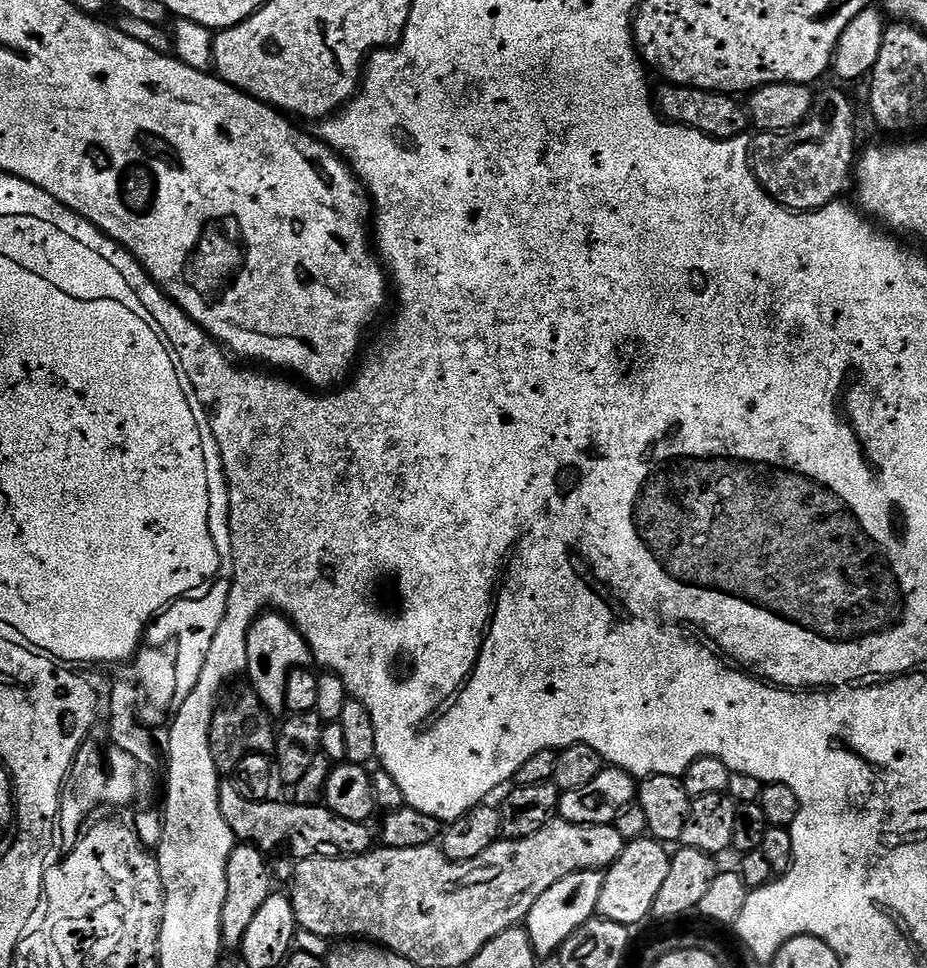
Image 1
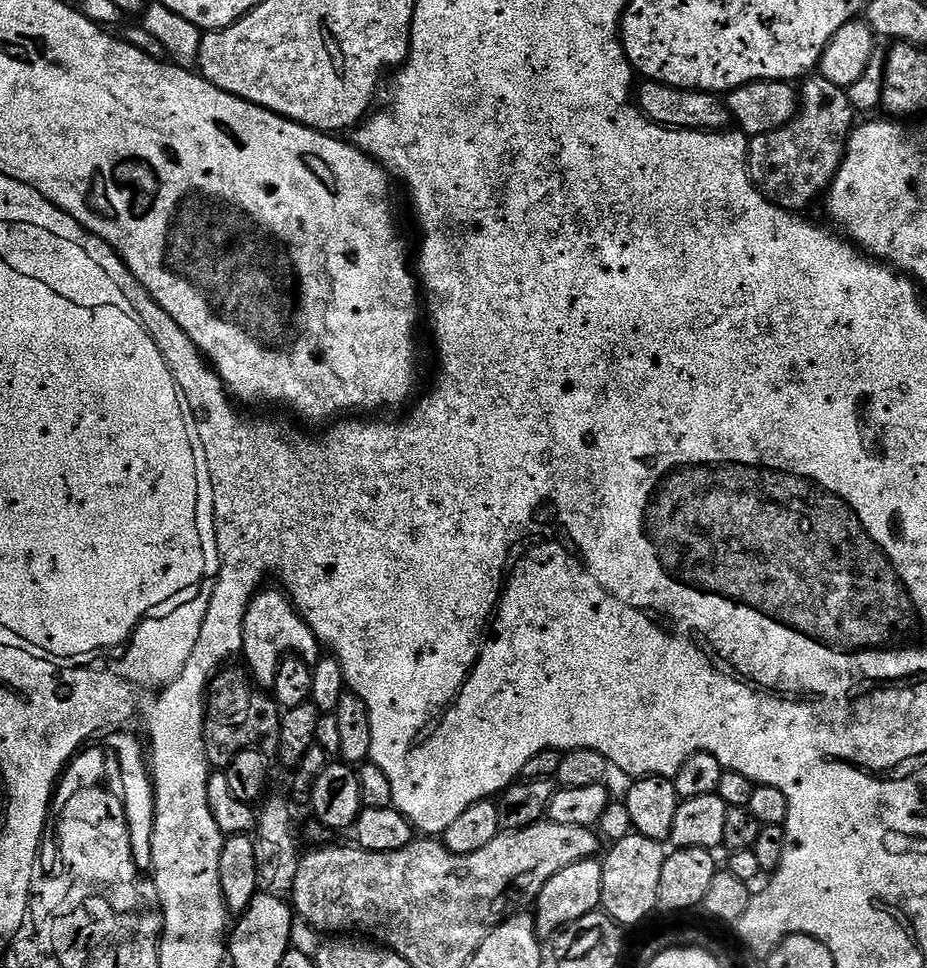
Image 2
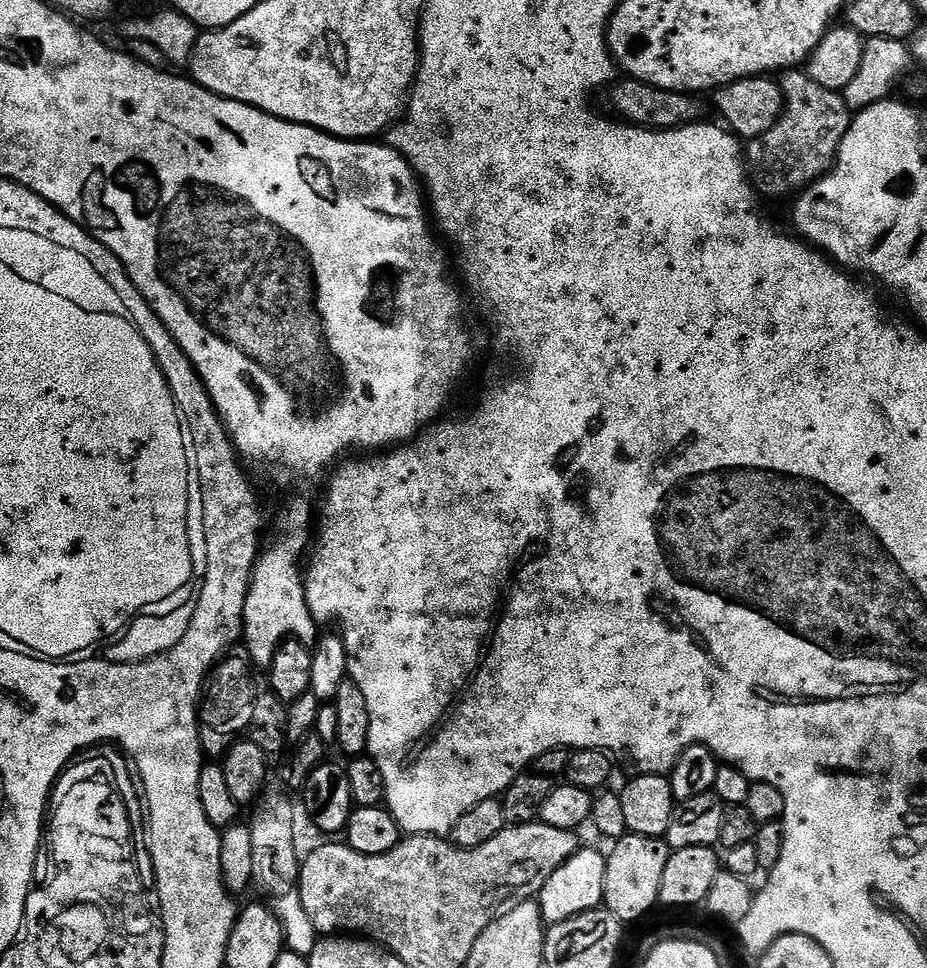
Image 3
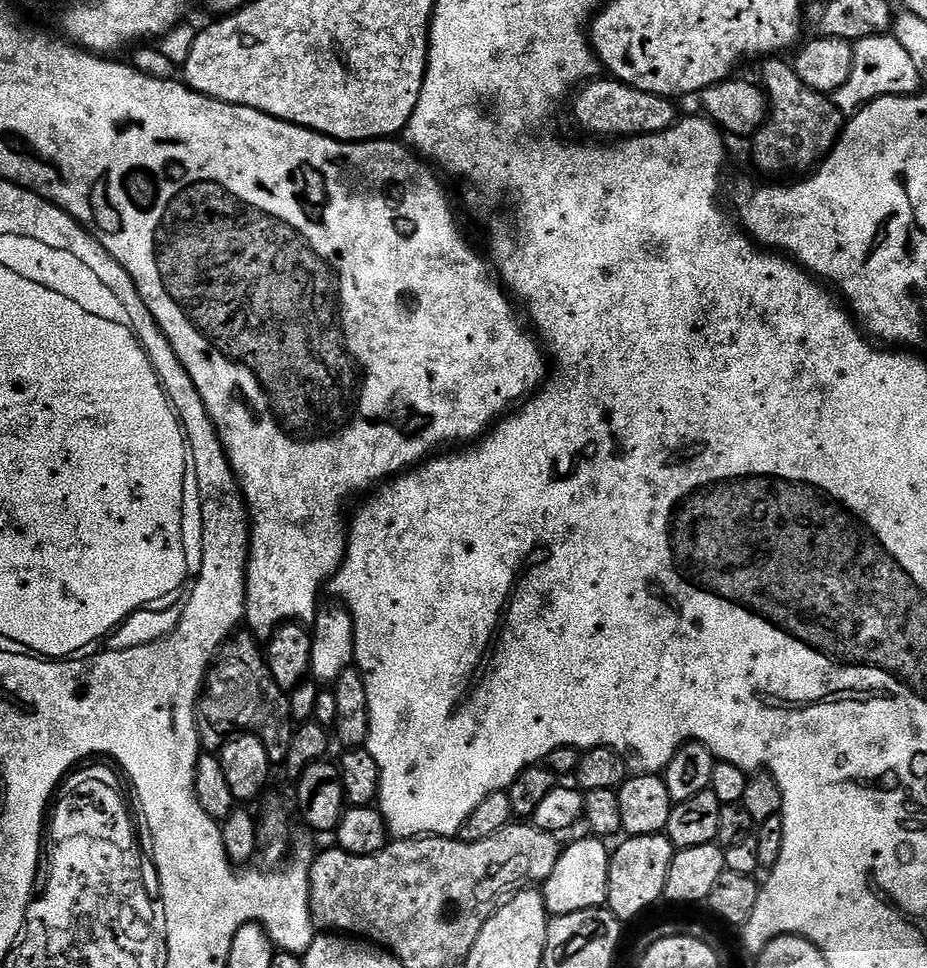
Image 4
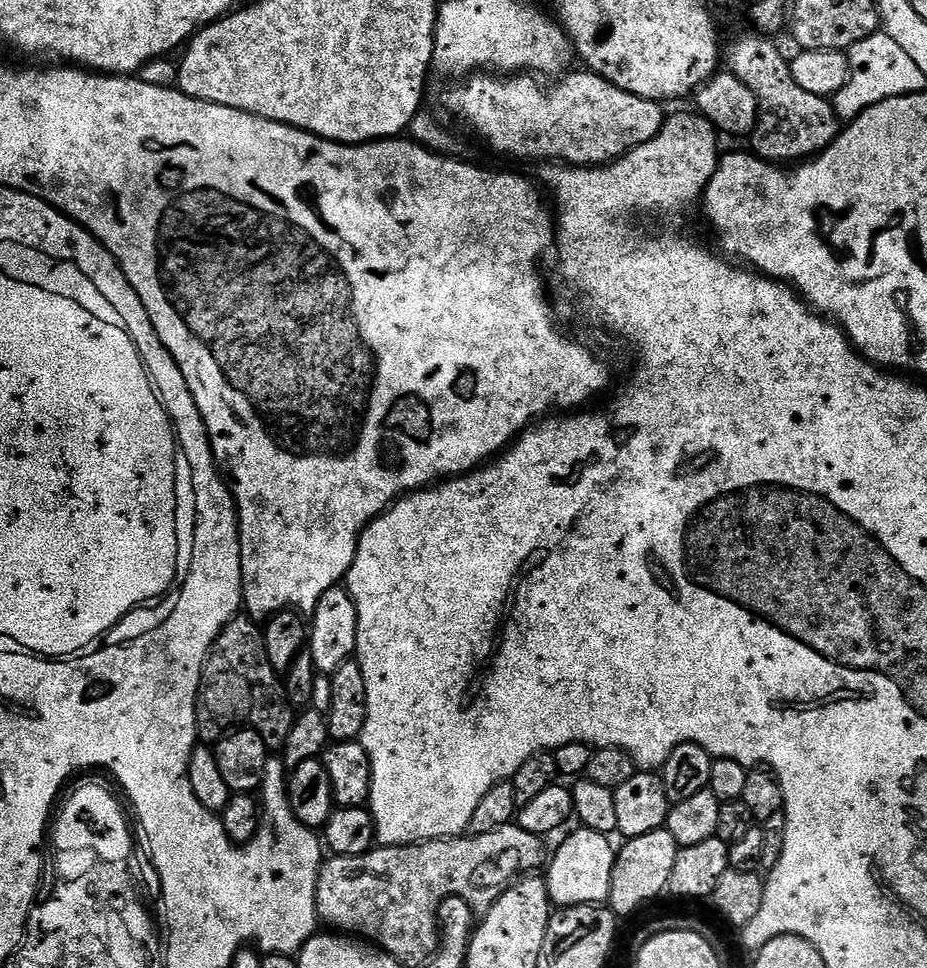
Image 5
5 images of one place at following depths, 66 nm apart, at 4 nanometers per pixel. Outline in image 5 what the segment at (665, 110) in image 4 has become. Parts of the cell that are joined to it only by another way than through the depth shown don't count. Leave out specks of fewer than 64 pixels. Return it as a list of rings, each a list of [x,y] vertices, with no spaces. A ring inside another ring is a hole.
[[[569,71],[555,81],[552,89],[532,74],[487,74],[480,72],[461,79],[457,88],[448,88],[440,96],[440,104],[452,116],[465,120],[498,152],[518,156],[522,160],[545,160],[570,166],[599,166],[611,163],[630,150],[650,142],[664,129],[666,115],[661,101],[647,100],[614,86],[596,72]]]

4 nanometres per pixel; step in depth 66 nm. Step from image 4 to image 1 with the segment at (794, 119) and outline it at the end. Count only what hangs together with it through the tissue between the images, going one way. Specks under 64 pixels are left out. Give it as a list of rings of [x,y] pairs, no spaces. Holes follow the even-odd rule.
[[[828,88],[825,92],[817,91],[812,101],[812,109],[810,114],[796,128],[791,128],[788,132],[762,132],[753,135],[750,140],[750,159],[752,161],[752,173],[756,175],[756,181],[767,190],[770,195],[783,208],[791,208],[794,212],[819,212],[828,204],[837,203],[841,199],[840,196],[844,192],[844,187],[849,187],[850,177],[854,172],[854,165],[858,159],[858,147],[856,148],[856,112],[852,109],[852,100],[844,92],[839,92],[836,88]]]

